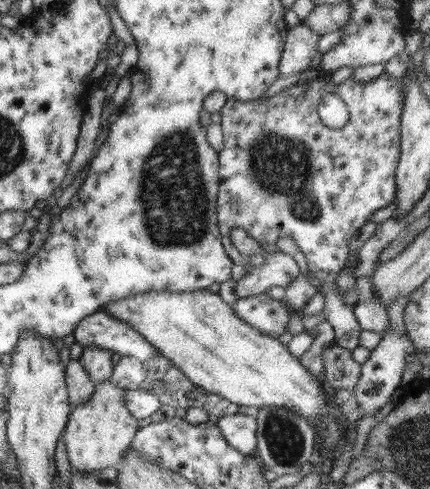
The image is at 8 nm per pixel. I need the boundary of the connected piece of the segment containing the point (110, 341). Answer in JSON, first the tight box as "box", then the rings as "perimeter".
{"box":[74,310,159,362],"perimeter":[[[100,310],[81,318],[74,329],[74,338],[82,348],[90,347],[133,356],[142,362],[159,357],[159,350],[129,324]]]}

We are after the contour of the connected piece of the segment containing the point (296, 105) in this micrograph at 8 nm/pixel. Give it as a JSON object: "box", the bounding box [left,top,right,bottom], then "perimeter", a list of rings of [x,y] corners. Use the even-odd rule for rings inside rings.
{"box":[217,74,405,351],"perimeter":[[[381,74],[370,82],[359,82],[349,77],[344,82],[334,84],[332,81],[326,83],[324,77],[320,77],[316,80],[308,81],[306,93],[299,95],[298,97],[292,97],[288,95],[284,90],[280,93],[268,97],[268,99],[256,99],[253,101],[242,102],[235,98],[228,98],[224,103],[224,106],[220,110],[221,116],[221,128],[223,132],[223,147],[219,154],[219,169],[218,169],[218,200],[217,200],[217,212],[218,212],[218,230],[221,234],[221,241],[226,251],[226,255],[230,258],[230,261],[238,268],[238,271],[246,270],[254,266],[263,266],[266,263],[266,255],[276,253],[278,250],[276,242],[278,238],[290,236],[294,242],[298,245],[298,248],[304,253],[306,257],[306,263],[308,265],[309,272],[315,275],[315,277],[321,282],[320,293],[324,295],[325,307],[323,312],[325,319],[330,322],[335,330],[335,344],[338,347],[345,348],[346,350],[352,351],[358,346],[358,339],[360,338],[360,332],[362,329],[358,324],[357,318],[355,317],[354,311],[345,304],[343,300],[342,289],[335,283],[335,278],[345,268],[345,264],[348,261],[349,254],[349,243],[352,240],[352,236],[355,236],[360,230],[361,226],[364,226],[366,222],[370,220],[370,217],[377,211],[385,206],[388,206],[395,200],[396,196],[396,169],[400,158],[400,141],[401,141],[401,115],[403,112],[403,104],[405,103],[405,96],[402,93],[403,76],[401,78],[390,78],[387,74]],[[326,93],[334,93],[341,96],[341,99],[346,103],[347,110],[349,113],[348,123],[343,128],[329,128],[322,123],[322,120],[318,115],[318,103],[320,102],[321,96]],[[232,228],[242,228],[249,236],[254,238],[265,255],[256,254],[253,256],[246,256],[240,254],[238,249],[234,247],[232,241],[230,241],[230,230]]]}

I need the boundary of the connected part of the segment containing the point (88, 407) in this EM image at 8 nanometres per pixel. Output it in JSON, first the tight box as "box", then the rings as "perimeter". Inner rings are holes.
{"box":[63,380,139,472],"perimeter":[[[111,380],[95,384],[92,396],[85,402],[73,405],[64,432],[63,442],[74,472],[100,472],[104,468],[116,468],[124,458],[124,451],[131,446],[139,429],[138,419],[126,408],[125,389]]]}

